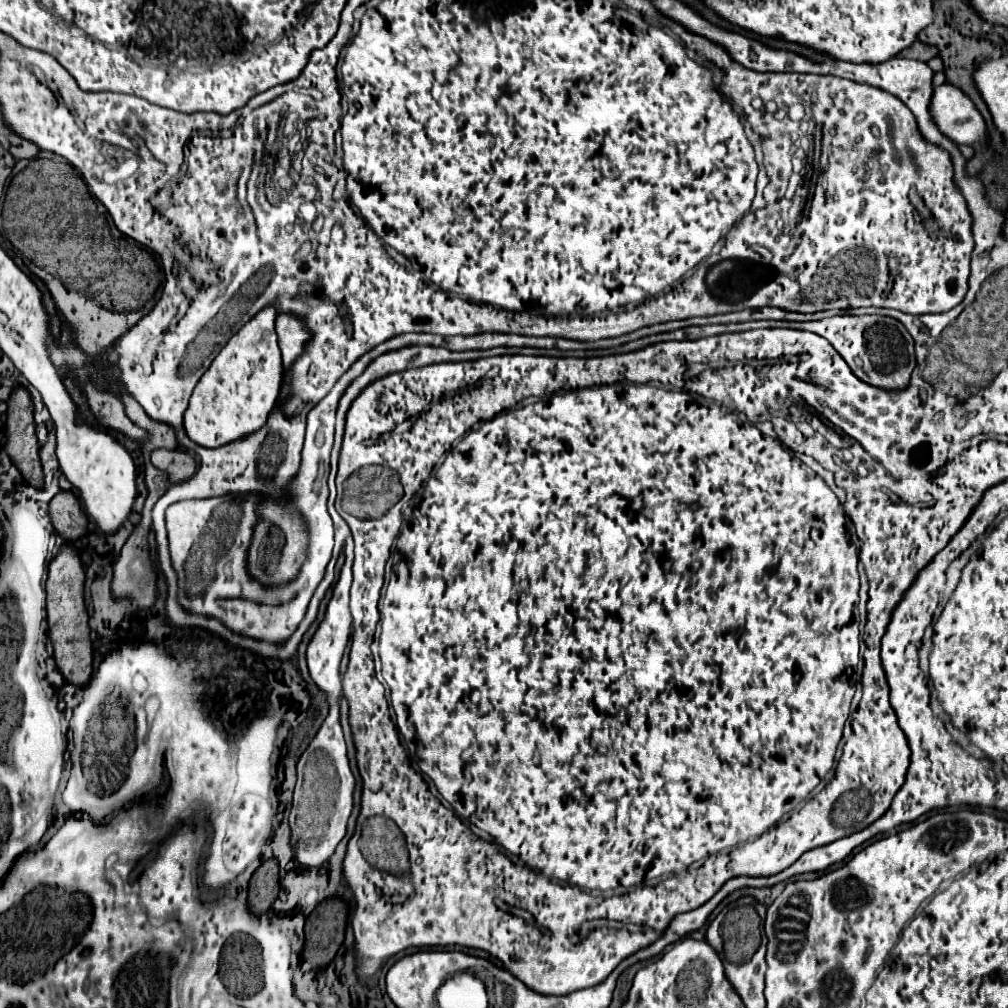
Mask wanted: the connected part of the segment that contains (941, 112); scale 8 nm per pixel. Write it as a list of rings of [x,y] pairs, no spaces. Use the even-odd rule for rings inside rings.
[[[940,85],[930,99],[930,117],[940,133],[958,145],[972,145],[978,151],[986,137],[986,123],[974,103],[954,85]]]

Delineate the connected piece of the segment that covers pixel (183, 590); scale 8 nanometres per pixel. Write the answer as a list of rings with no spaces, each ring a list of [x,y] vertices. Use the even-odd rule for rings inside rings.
[[[250,495],[180,501],[166,511],[170,557],[178,577],[178,603],[188,613],[218,619],[222,625],[242,637],[282,645],[292,637],[302,617],[306,615],[310,599],[308,593],[302,591],[302,587],[308,587],[308,575],[302,567],[300,575],[292,583],[286,583],[284,587],[274,591],[264,591],[260,585],[256,585],[246,571],[246,549],[250,545],[254,523],[256,499]],[[209,582],[214,591],[214,599],[208,589],[204,591]]]

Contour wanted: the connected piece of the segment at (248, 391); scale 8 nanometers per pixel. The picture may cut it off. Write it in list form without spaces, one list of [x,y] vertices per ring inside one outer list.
[[[268,305],[250,319],[216,355],[208,371],[198,381],[190,405],[184,413],[184,431],[190,441],[206,449],[216,449],[248,437],[262,429],[268,413],[276,405],[282,385],[282,359],[274,329],[276,307]]]

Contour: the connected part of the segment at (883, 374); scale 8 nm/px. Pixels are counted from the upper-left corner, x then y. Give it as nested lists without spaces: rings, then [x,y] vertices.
[[[836,315],[822,321],[810,321],[810,323],[790,323],[790,321],[750,321],[742,323],[742,331],[746,329],[762,329],[762,327],[788,327],[788,329],[802,329],[812,331],[824,339],[842,355],[842,359],[848,363],[852,373],[866,381],[868,385],[880,387],[880,389],[904,389],[910,383],[910,375],[916,367],[914,357],[914,341],[906,327],[890,317],[880,315]]]

